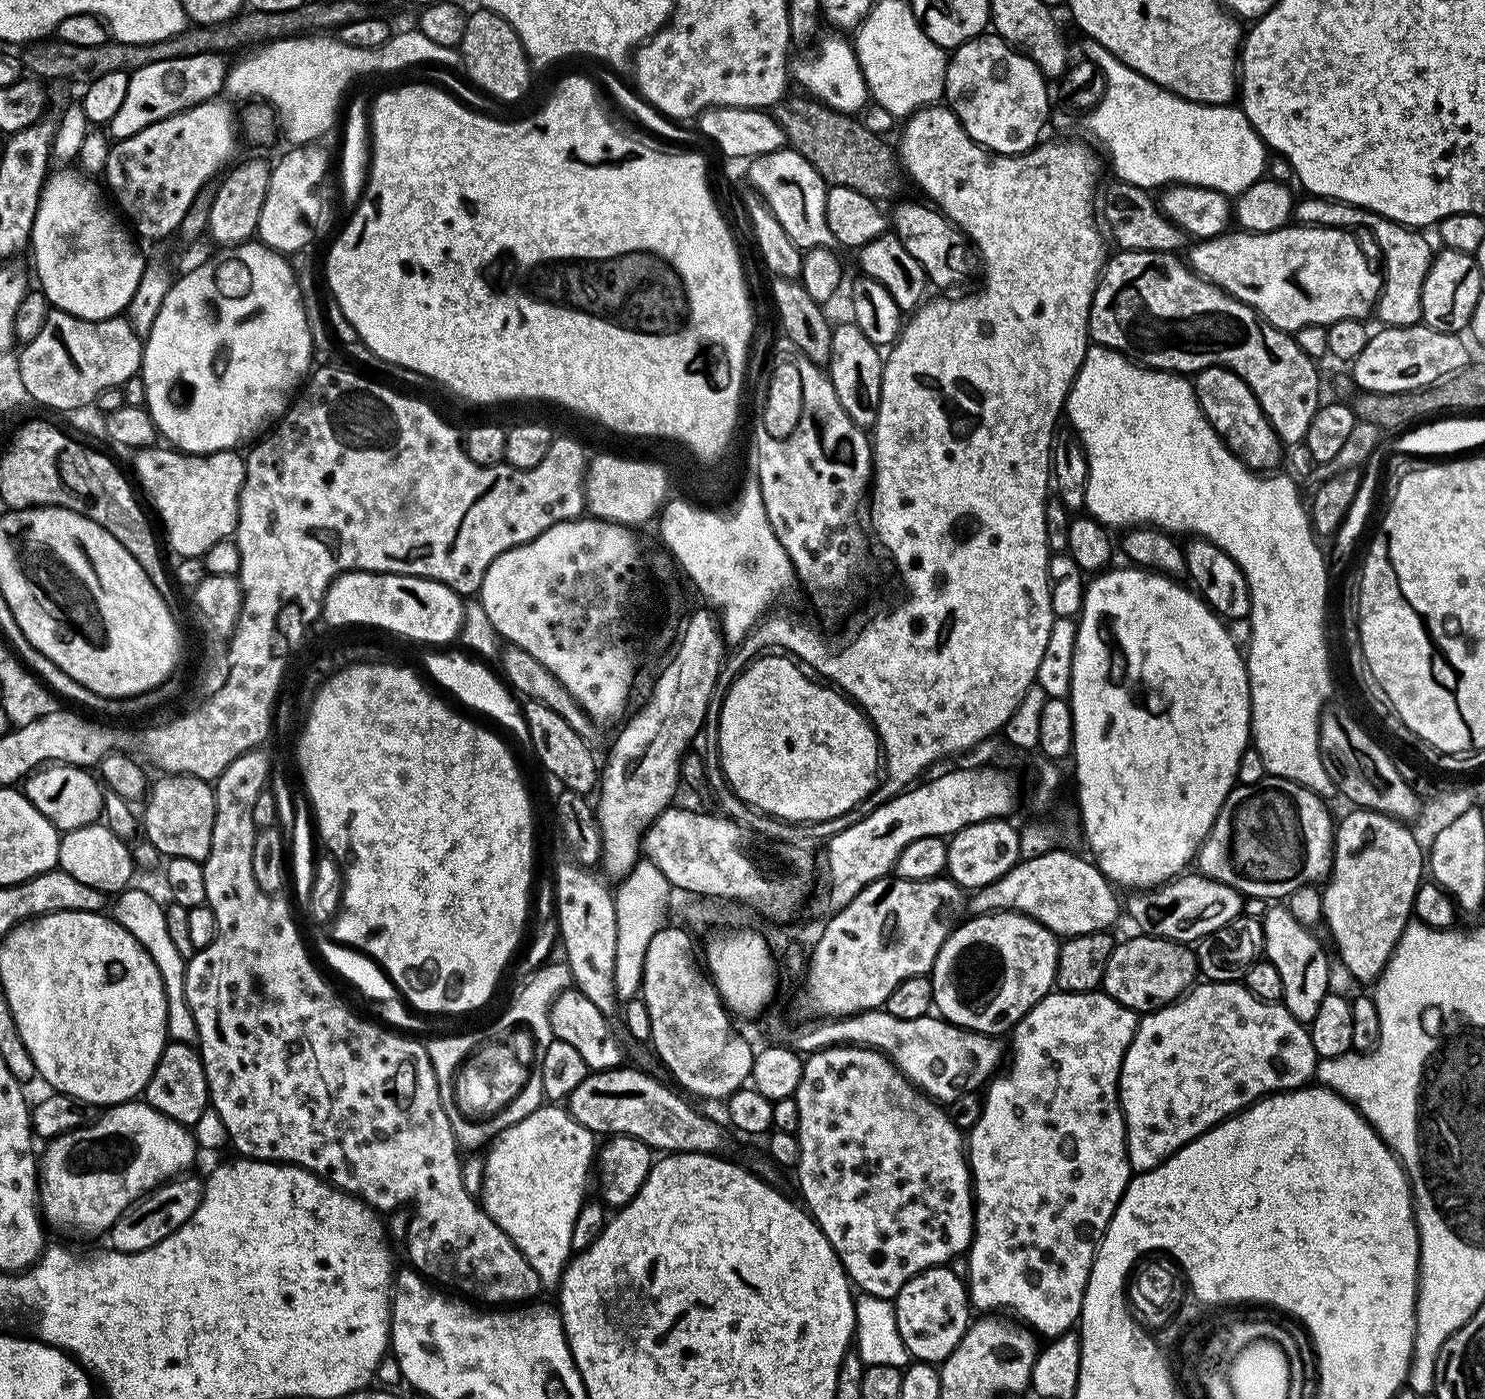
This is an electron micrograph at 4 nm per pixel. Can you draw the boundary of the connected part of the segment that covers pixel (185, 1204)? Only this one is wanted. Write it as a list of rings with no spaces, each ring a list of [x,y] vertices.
[[[183,1176],[165,1179],[155,1185],[157,1188],[153,1192],[151,1190],[145,1191],[139,1198],[133,1199],[106,1233],[106,1239],[112,1243],[109,1245],[115,1251],[141,1252],[142,1250],[150,1250],[150,1246],[154,1246],[158,1242],[162,1242],[162,1238],[174,1234],[174,1230],[181,1228],[192,1217],[194,1210],[198,1210],[200,1205],[204,1186],[201,1177]]]

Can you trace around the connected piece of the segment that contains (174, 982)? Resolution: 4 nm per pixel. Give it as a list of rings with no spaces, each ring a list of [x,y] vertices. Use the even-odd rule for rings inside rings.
[[[125,887],[115,897],[116,905],[113,906],[111,915],[116,923],[121,924],[130,935],[154,958],[154,962],[160,971],[160,977],[164,983],[164,993],[168,999],[168,1038],[169,1041],[178,1044],[197,1043],[196,1035],[198,1026],[194,1022],[194,1014],[186,1002],[186,990],[184,989],[184,969],[186,958],[178,954],[174,941],[170,939],[170,930],[166,930],[165,905],[159,904],[148,892],[140,888]]]

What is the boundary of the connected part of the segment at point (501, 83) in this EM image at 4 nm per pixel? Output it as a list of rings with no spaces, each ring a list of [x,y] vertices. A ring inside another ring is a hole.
[[[487,10],[472,12],[466,22],[466,34],[458,49],[460,64],[464,72],[484,92],[489,92],[496,100],[520,100],[532,84],[530,61],[518,34],[498,14]]]

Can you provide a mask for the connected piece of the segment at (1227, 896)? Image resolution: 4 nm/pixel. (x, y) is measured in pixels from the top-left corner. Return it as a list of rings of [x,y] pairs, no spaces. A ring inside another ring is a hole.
[[[1188,875],[1173,876],[1163,884],[1133,891],[1136,893],[1129,898],[1128,904],[1126,900],[1127,915],[1129,912],[1133,922],[1141,924],[1145,933],[1191,945],[1204,936],[1214,934],[1214,930],[1222,930],[1245,911],[1245,897],[1234,890],[1234,886],[1226,886],[1226,882],[1212,880],[1208,876]]]

